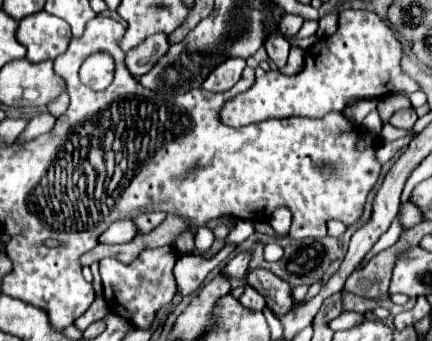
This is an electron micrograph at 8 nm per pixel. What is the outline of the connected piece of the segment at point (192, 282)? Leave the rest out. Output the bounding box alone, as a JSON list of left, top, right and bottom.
[174,245,236,297]

